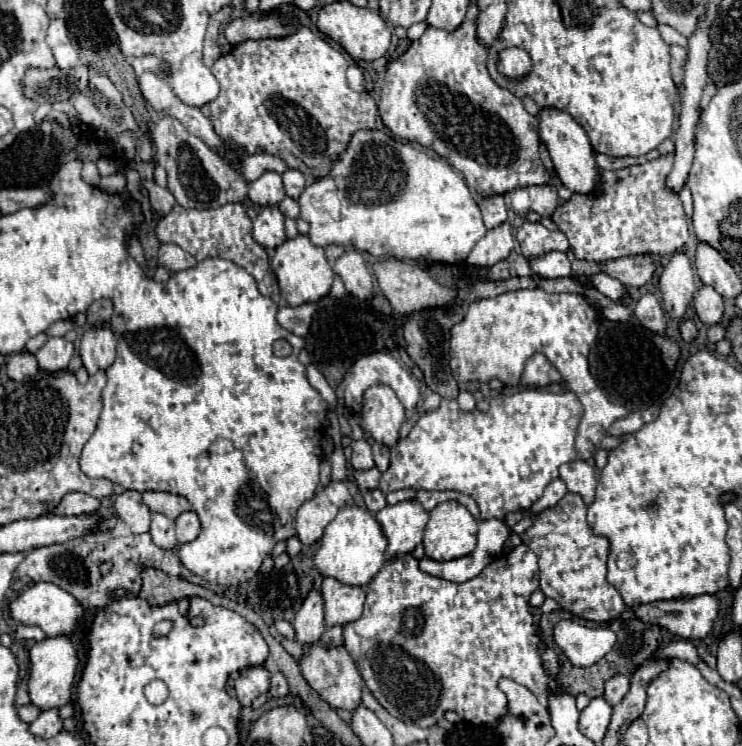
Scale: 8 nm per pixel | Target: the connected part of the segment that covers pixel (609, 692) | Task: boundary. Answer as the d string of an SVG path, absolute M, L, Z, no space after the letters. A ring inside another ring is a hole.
M618 674L618 676L614 676L614 678L610 678L610 680L606 682L604 698L606 698L612 706L616 706L616 704L626 696L628 688L630 688L630 676Z

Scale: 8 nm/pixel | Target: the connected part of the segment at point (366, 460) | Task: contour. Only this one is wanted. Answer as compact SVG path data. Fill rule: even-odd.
M352 440L350 444L352 454L350 454L350 462L354 466L354 470L368 470L374 468L374 458L372 458L372 450L368 446L368 442L362 440Z

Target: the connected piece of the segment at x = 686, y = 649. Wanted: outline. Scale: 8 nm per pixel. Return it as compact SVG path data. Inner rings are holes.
M678 640L678 642L670 642L666 648L660 650L660 656L662 658L680 658L680 660L686 660L694 666L700 664L700 658L698 658L698 652L694 648L692 642L686 642L686 640Z

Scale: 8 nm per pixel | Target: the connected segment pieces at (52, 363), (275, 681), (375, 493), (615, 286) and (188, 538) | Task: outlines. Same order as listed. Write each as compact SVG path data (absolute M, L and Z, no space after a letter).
M48 338L46 344L36 352L36 360L40 362L40 368L48 372L66 370L70 358L74 354L74 344L66 338Z
M280 672L272 674L272 678L270 678L270 694L274 698L280 698L280 696L288 694L288 682L286 682L284 674L280 674Z
M368 490L364 494L364 502L366 502L368 510L372 510L374 514L380 512L386 506L386 498L384 498L384 494L380 490Z
M596 274L596 276L592 276L592 278L590 278L590 284L592 284L598 292L602 292L604 296L608 296L608 298L614 300L614 302L618 302L618 300L622 298L622 294L624 294L624 286L622 286L618 280L610 278L608 274Z
M184 512L176 518L176 538L180 544L186 544L186 542L192 542L198 538L200 534L200 520L198 520L198 514L196 512Z

